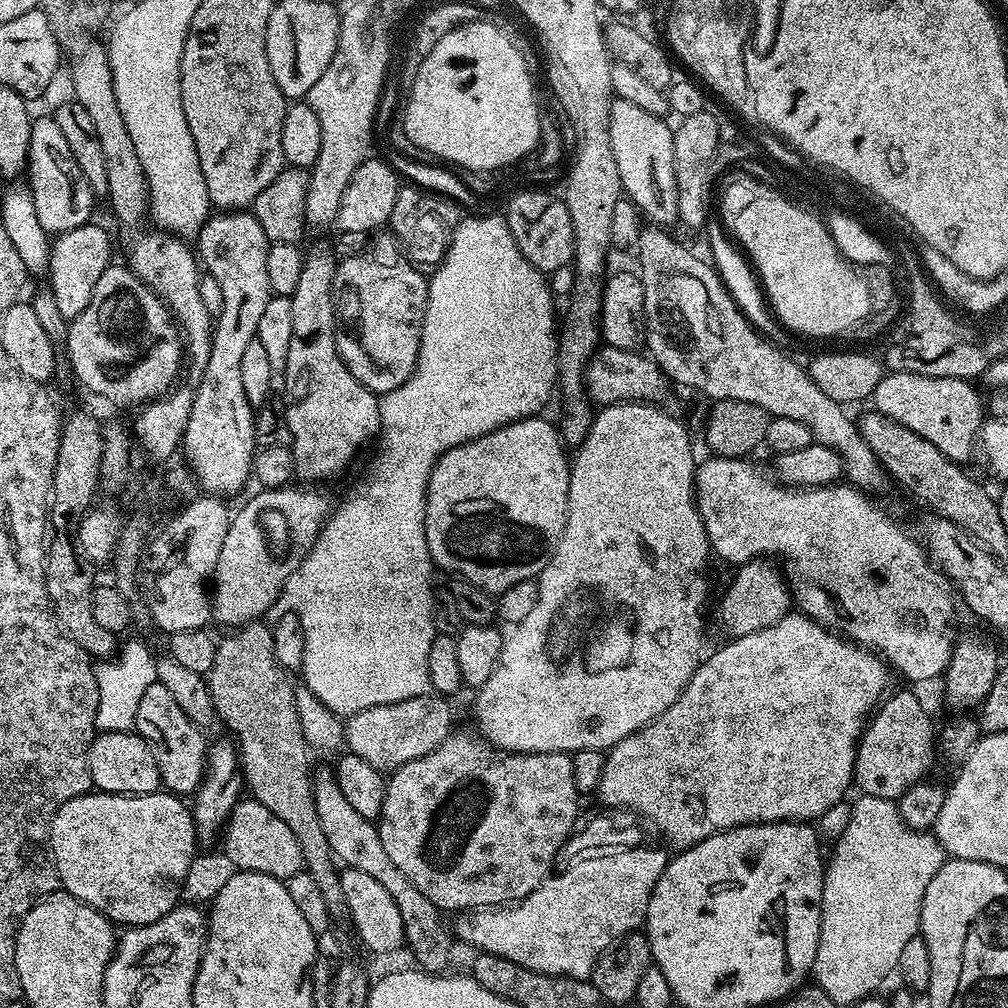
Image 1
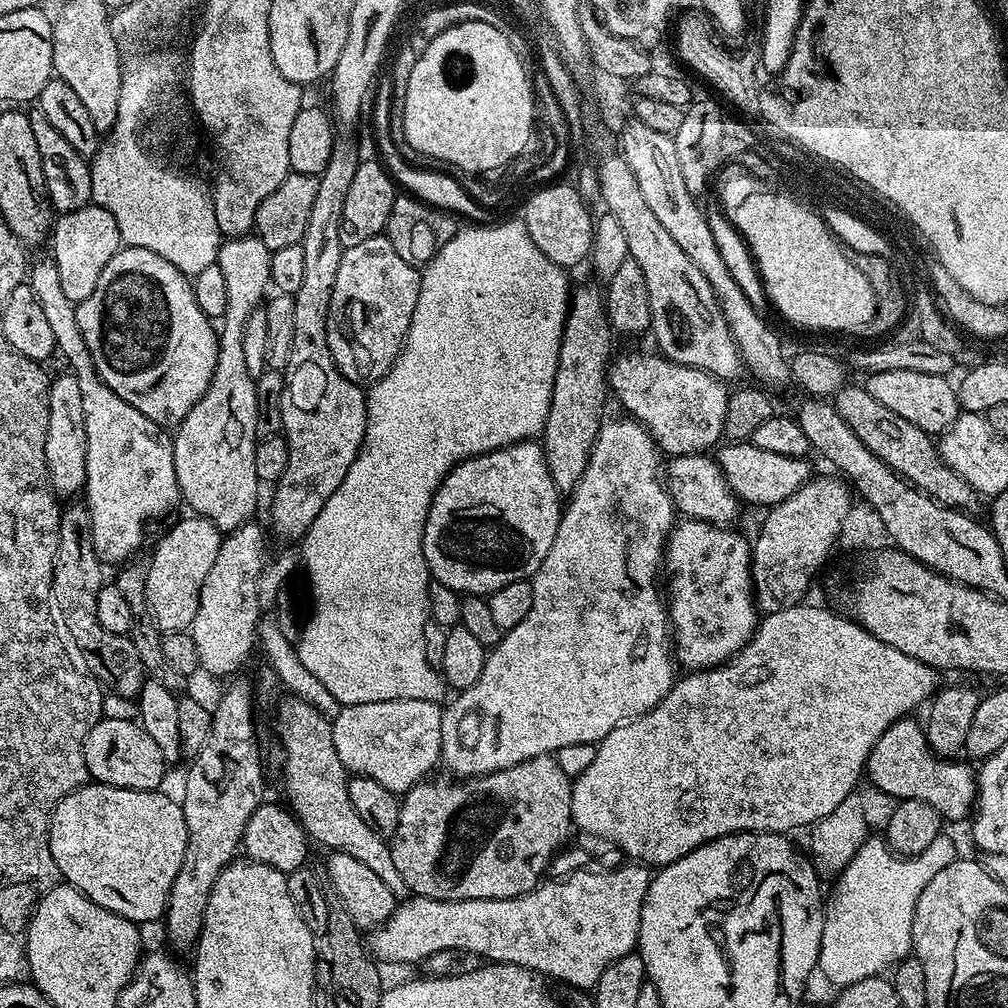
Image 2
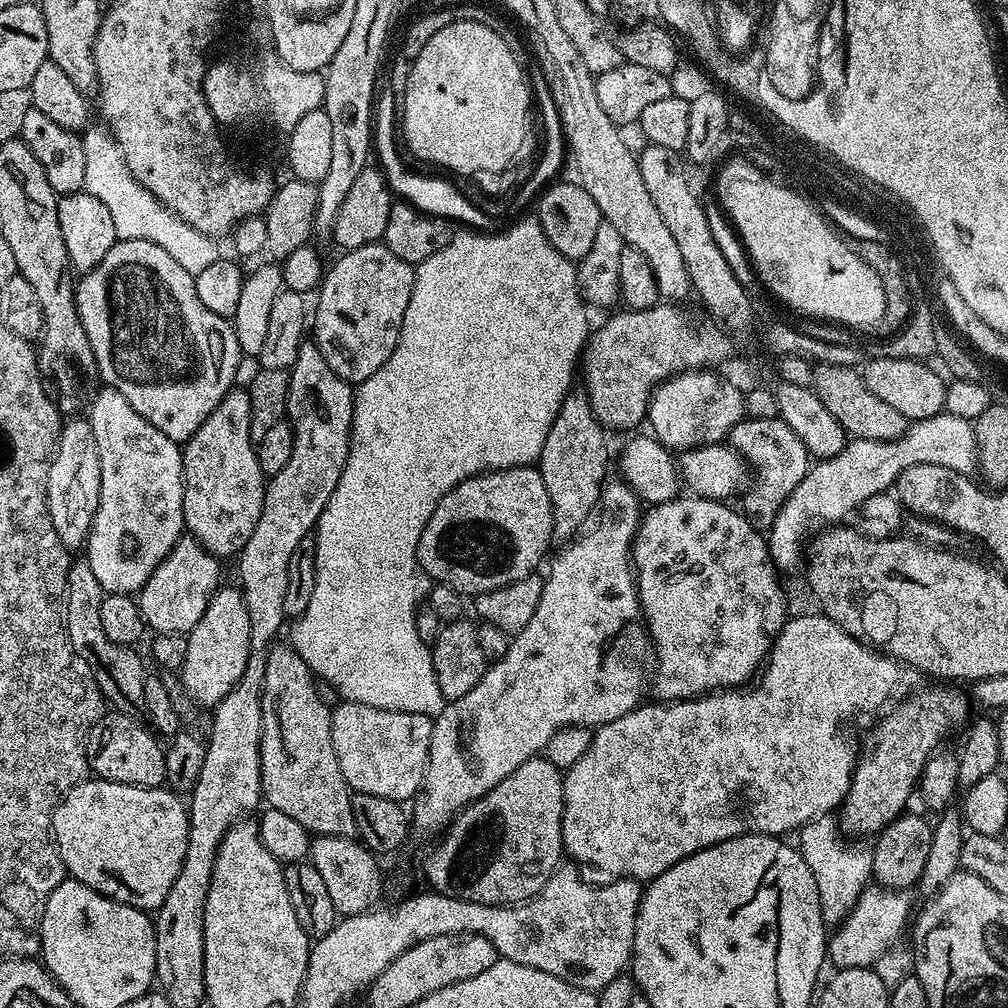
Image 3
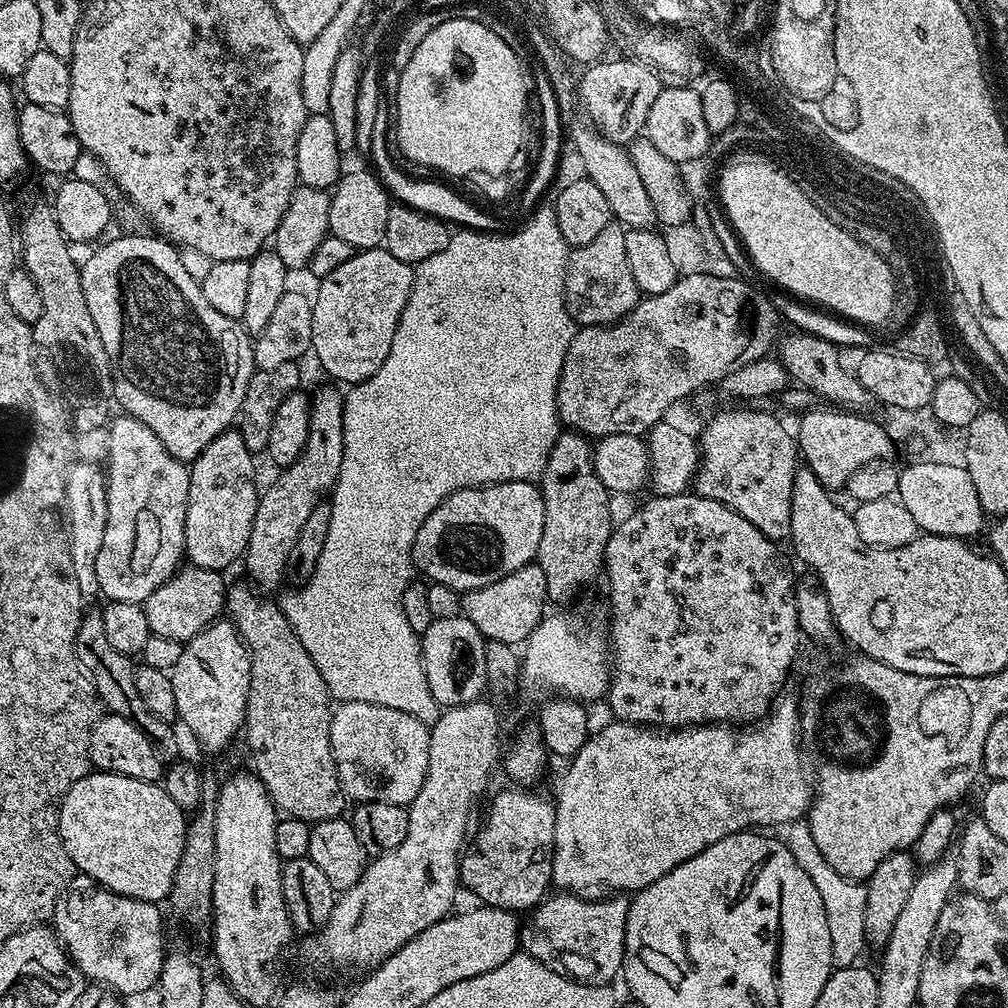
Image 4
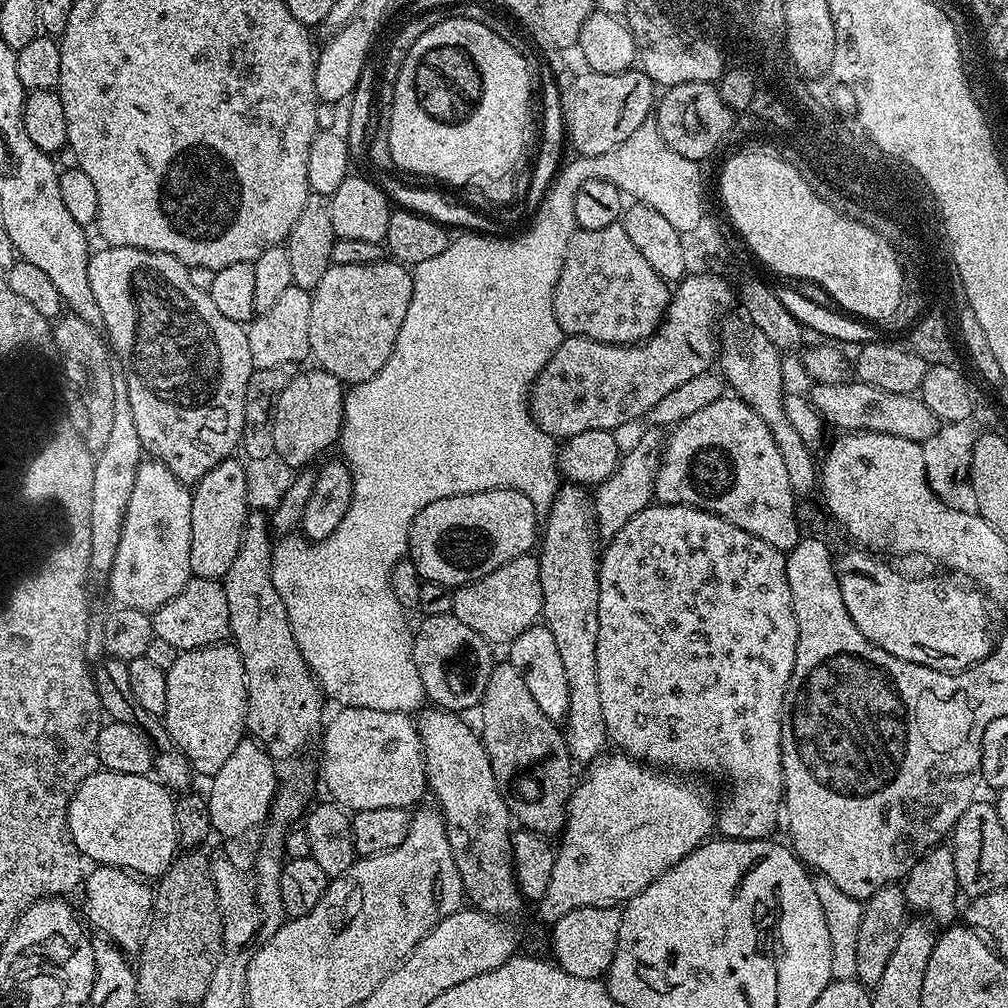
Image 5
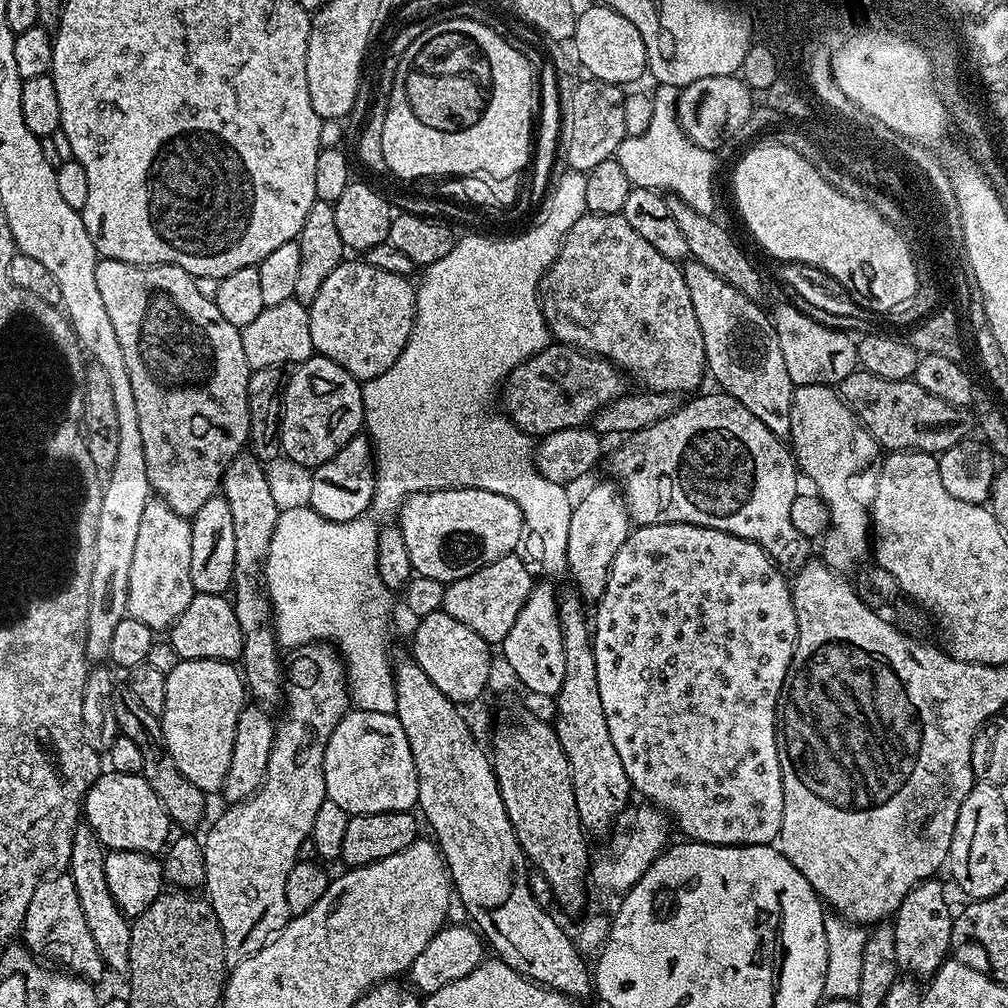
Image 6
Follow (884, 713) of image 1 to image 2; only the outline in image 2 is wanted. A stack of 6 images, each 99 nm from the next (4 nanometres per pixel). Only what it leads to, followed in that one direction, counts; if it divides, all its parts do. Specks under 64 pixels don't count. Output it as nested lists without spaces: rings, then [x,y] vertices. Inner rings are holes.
[[[916,718],[896,720],[884,731],[882,738],[878,738],[866,765],[867,779],[872,779],[872,784],[878,791],[893,796],[893,801],[921,800],[934,806],[934,810],[938,810],[938,814],[945,821],[964,819],[967,821],[973,815],[978,803],[978,776],[974,768],[971,768],[973,765],[971,763],[959,764],[961,762],[959,759],[936,755],[932,747],[928,745],[928,733],[922,727],[921,721],[919,724],[918,721],[912,719]]]

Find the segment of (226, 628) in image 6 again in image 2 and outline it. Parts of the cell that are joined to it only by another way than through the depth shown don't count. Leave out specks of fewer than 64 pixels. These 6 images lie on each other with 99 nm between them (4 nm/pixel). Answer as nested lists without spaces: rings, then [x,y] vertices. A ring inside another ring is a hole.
[[[188,514],[185,520],[178,521],[157,542],[156,549],[152,552],[152,560],[147,561],[148,577],[145,582],[145,598],[148,600],[149,610],[162,633],[183,632],[191,629],[194,614],[198,614],[202,582],[206,582],[206,574],[210,574],[210,566],[214,566],[214,558],[218,558],[221,539],[221,532],[209,520],[195,514]]]

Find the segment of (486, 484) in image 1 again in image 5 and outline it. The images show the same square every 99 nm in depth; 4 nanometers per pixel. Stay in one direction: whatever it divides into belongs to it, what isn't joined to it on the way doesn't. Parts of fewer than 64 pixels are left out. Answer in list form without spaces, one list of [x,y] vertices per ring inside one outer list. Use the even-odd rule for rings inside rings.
[[[491,488],[485,492],[447,496],[438,502],[430,502],[414,518],[408,556],[424,580],[445,584],[450,589],[457,589],[462,584],[469,584],[510,562],[519,556],[529,555],[538,544],[538,513],[534,502],[526,494],[509,488]]]

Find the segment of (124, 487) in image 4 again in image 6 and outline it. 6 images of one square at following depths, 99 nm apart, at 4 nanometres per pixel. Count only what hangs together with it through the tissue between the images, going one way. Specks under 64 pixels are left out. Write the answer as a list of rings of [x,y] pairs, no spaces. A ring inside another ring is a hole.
[[[159,498],[149,499],[148,505],[142,510],[142,522],[138,525],[138,539],[134,541],[134,559],[130,561],[130,582],[128,583],[127,615],[138,618],[138,622],[146,622],[153,633],[160,634],[171,629],[180,612],[190,606],[192,583],[190,582],[190,534],[191,523],[185,517],[174,514],[170,506]]]

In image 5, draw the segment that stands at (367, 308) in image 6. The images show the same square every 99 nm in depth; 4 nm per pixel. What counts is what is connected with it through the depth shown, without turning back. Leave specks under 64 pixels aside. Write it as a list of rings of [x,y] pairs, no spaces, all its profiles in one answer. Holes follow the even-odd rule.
[[[391,258],[362,266],[333,264],[322,274],[322,282],[318,282],[312,292],[311,359],[345,386],[374,378],[374,374],[386,366],[390,350],[394,350],[398,330],[402,330],[402,318],[406,318],[406,309],[410,306],[411,293],[411,271]]]

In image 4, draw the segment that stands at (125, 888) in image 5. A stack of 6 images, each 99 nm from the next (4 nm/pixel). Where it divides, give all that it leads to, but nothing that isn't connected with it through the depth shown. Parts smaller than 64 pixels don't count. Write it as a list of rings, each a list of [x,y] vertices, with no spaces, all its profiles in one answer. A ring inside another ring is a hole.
[[[83,874],[73,875],[72,881],[62,890],[52,913],[51,923],[61,944],[64,945],[68,959],[84,975],[85,981],[96,986],[103,986],[121,997],[140,996],[157,987],[160,983],[160,971],[164,965],[164,920],[155,903],[139,900],[111,892],[101,884]]]

